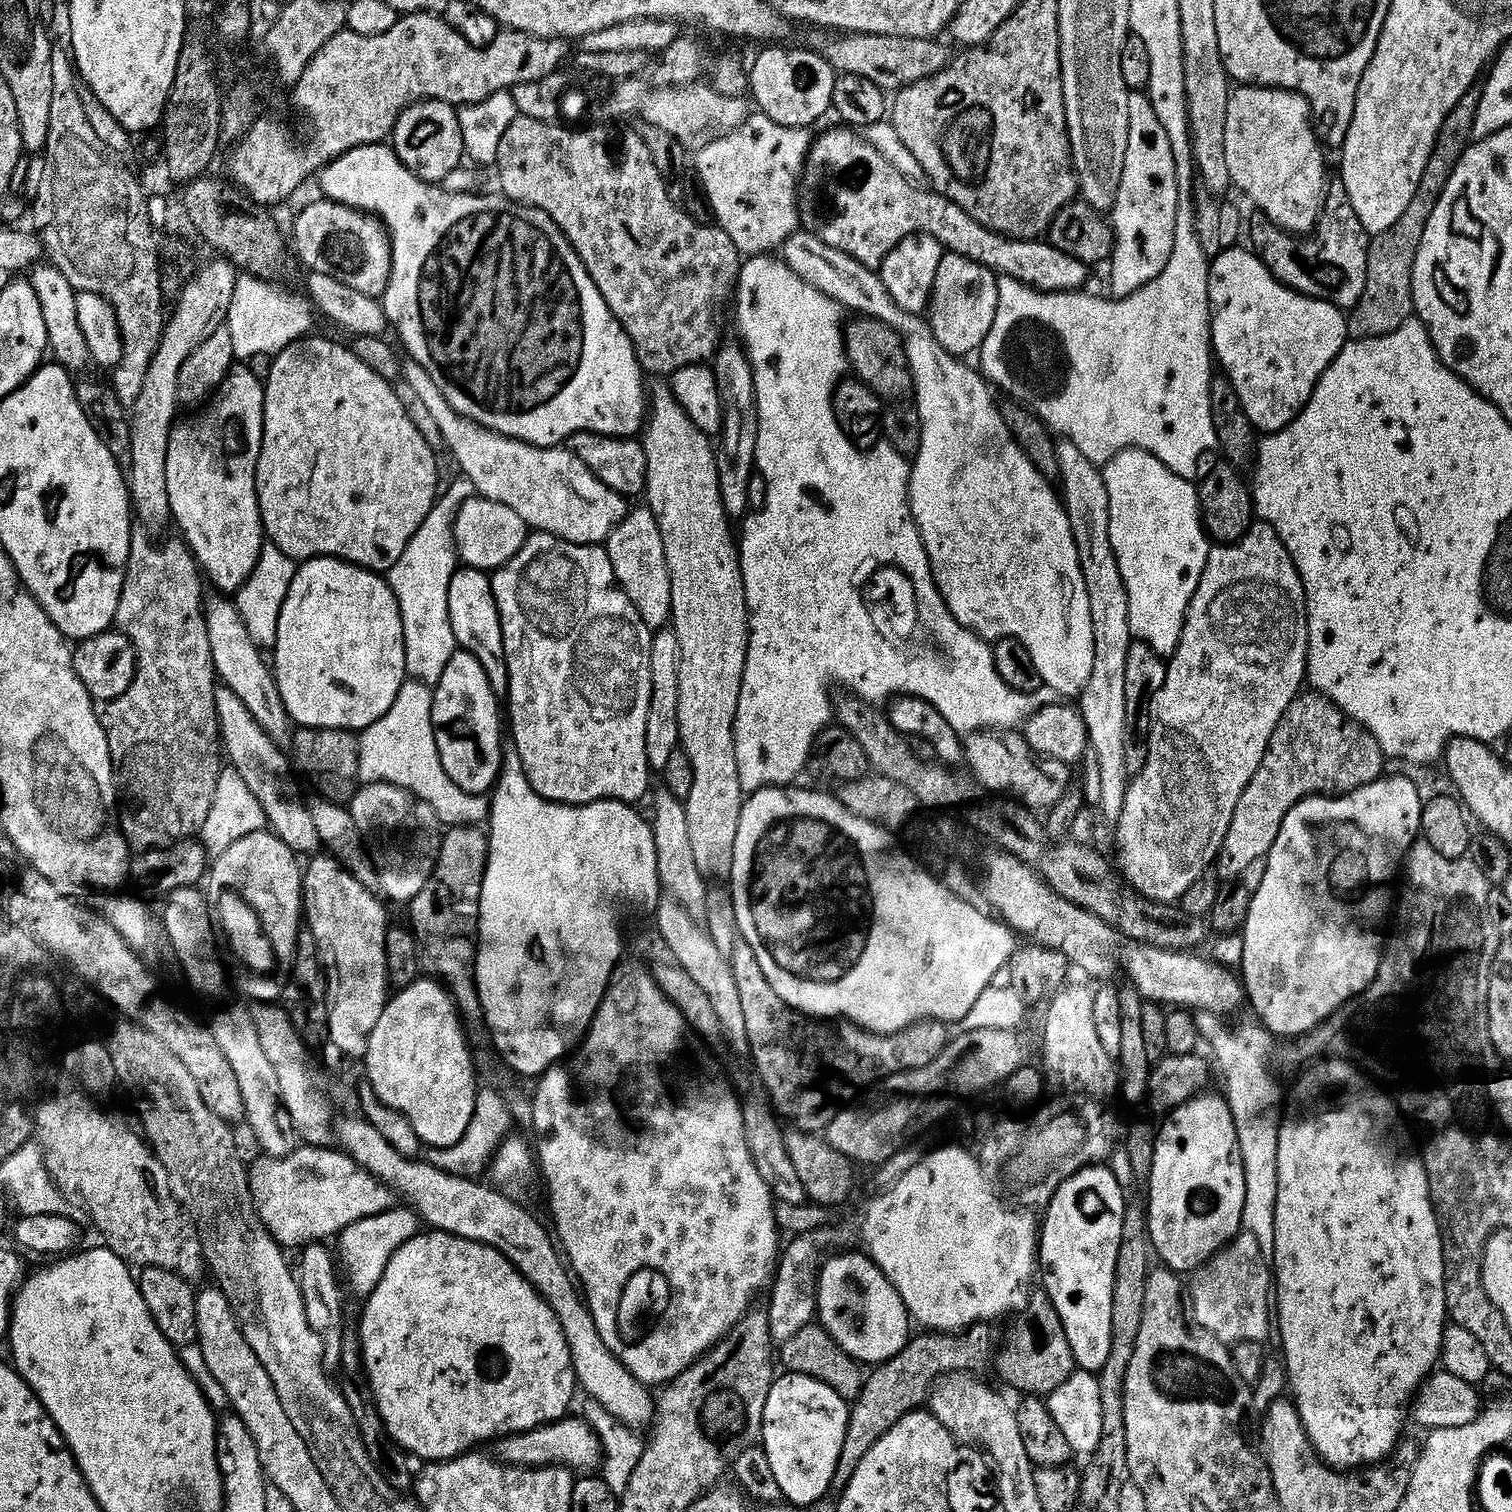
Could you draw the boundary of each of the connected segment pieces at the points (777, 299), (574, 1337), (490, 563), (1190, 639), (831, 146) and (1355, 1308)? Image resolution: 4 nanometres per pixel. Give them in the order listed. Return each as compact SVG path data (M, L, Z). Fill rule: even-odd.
M752 254L749 255L740 265L739 274L737 276L737 282L734 286L734 293L736 292L736 324L738 326L738 332L740 334L742 346L748 355L748 360L752 366L752 381L755 384L755 394L753 396L753 403L756 410L756 438L755 438L755 469L760 475L764 475L764 508L760 508L749 511L747 515L743 517L740 532L738 528L738 555L740 558L740 573L742 574L742 582L744 583L744 597L746 598L746 606L748 607L748 653L746 654L746 662L744 663L744 673L742 674L742 686L740 687L740 693L738 694L738 710L736 711L736 717L734 718L734 726L732 727L732 733L734 734L734 758L738 762L738 778L740 779L740 787L745 793L751 794L758 788L767 788L769 786L788 786L793 783L792 780L796 775L805 771L808 763L808 753L811 750L812 743L815 740L815 736L823 731L826 725L829 723L830 717L833 715L832 706L830 703L830 687L828 683L831 680L837 680L837 685L843 686L847 691L860 696L862 699L869 702L881 702L880 700L887 701L889 698L895 697L897 694L903 694L905 696L920 696L925 699L926 702L930 702L936 707L942 714L942 717L946 718L946 721L950 722L956 731L960 734L967 734L975 732L981 728L998 728L1001 730L1012 730L1017 727L1033 711L1032 706L1033 697L1026 692L1019 692L1014 690L1010 686L1006 686L1006 682L1002 682L1002 678L998 678L998 670L994 670L994 658L992 657L992 650L989 641L983 640L981 636L977 636L976 633L971 632L966 626L962 626L954 618L954 614L950 614L950 610L946 606L946 602L942 598L942 594L937 590L936 583L932 577L932 571L930 570L930 562L928 561L928 555L924 549L924 543L920 537L920 531L918 526L914 522L912 517L912 511L908 505L908 474L910 471L909 461L902 454L898 454L898 450L894 450L894 446L887 442L877 442L872 445L868 451L860 451L855 446L853 441L849 439L845 430L840 426L835 412L832 410L832 397L834 395L834 389L836 385L845 377L848 370L848 361L846 359L846 349L844 347L844 314L843 305L837 303L836 300L830 299L828 295L822 294L818 290L814 290L810 287L804 279L798 278L791 270L789 270L787 264L781 259L774 259L770 254ZM883 564L893 564L896 568L901 568L906 572L905 576L900 576L895 580L888 572L880 572L875 576L876 568L880 568ZM866 583L866 600L867 604L864 605L864 596L860 593L860 587Z
M359 1115L348 1116L341 1124L339 1121L334 1134L338 1140L340 1138L339 1147L360 1167L392 1185L401 1197L406 1196L423 1223L424 1220L428 1223L425 1225L437 1232L449 1232L500 1251L536 1287L536 1292L547 1302L550 1310L554 1310L554 1318L558 1318L558 1326L562 1326L562 1334L570 1350L576 1383L582 1391L602 1402L602 1406L606 1406L606 1410L610 1410L610 1414L614 1414L614 1418L622 1421L627 1428L644 1430L653 1423L653 1393L648 1393L651 1391L634 1374L630 1374L628 1367L604 1344L598 1334L598 1326L594 1326L592 1311L581 1289L574 1283L549 1229L547 1232L536 1221L534 1213L527 1212L499 1187L487 1188L476 1180L467 1180L467 1175L444 1172L431 1162L398 1154L390 1142L386 1142L386 1138L382 1138L382 1134L378 1134L378 1130Z
M472 496L461 504L453 518L453 542L461 565L481 570L495 570L503 566L524 545L524 539L530 535L527 524L518 518L510 506L502 506L502 502L494 502L485 496Z
M1253 522L1233 544L1216 544L1209 547L1202 578L1196 580L1196 589L1192 591L1188 608L1184 611L1184 625L1176 648L1166 660L1166 678L1162 686L1158 686L1152 699L1150 706L1152 722L1148 726L1146 737L1148 749L1144 765L1140 772L1129 779L1126 798L1122 802L1122 814L1114 821L1116 852L1120 855L1120 868L1124 871L1125 878L1136 887L1133 889L1139 895L1153 902L1179 901L1186 888L1213 867L1222 846L1222 838L1226 838L1226 830L1230 826L1234 806L1238 806L1238 798L1242 790L1246 790L1250 778L1254 778L1254 770L1258 770L1258 762L1262 762L1262 754L1266 754L1270 734L1274 734L1274 726L1278 726L1282 714L1305 683L1307 646L1307 602L1304 600L1302 578L1282 539L1275 532L1274 526L1265 522Z
M839 127L809 143L802 165L802 183L796 194L796 210L803 231L814 233L826 246L834 246L834 250L842 250L876 270L902 238L925 232L947 251L984 264L1001 277L1013 276L1041 292L1070 292L1087 285L1084 283L1088 280L1089 265L1070 258L1070 254L1062 254L1047 239L1019 240L1017 236L1003 236L982 226L982 222L974 222L950 198L913 183L905 173L903 176L879 152L881 149L859 131Z
M1320 1058L1301 1072L1304 1073L1292 1092L1292 1109L1288 1117L1285 1115L1281 1119L1277 1134L1278 1198L1274 1206L1274 1258L1270 1262L1274 1269L1274 1320L1280 1323L1280 1344L1284 1347L1282 1363L1290 1392L1292 1388L1290 1399L1302 1418L1302 1426L1314 1450L1325 1464L1337 1470L1355 1470L1393 1455L1392 1447L1404 1428L1410 1401L1428 1373L1437 1367L1446 1327L1444 1247L1440 1241L1440 1222L1432 1208L1424 1161L1421 1153L1412 1149L1412 1140L1404 1129L1405 1121L1389 1093L1371 1088L1369 1077L1344 1058Z

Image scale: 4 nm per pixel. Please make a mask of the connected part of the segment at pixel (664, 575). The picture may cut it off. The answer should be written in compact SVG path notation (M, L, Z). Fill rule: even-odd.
M647 506L633 507L612 528L606 541L610 566L616 575L616 582L630 598L638 618L646 626L659 630L669 623L672 615L670 606L670 574L666 570L666 554L662 550L662 534L658 534L658 522Z

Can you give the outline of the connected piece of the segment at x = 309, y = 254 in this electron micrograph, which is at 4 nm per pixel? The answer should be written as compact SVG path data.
M319 199L310 201L301 212L295 213L290 233L291 247L292 244L296 247L307 271L330 274L336 281L345 282L346 286L359 293L373 298L381 297L389 281L389 266L392 263L392 242L388 238L388 229L375 215L351 208L348 204L340 204L337 200Z

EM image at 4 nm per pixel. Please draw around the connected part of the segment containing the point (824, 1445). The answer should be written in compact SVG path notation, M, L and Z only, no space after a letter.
M796 1372L780 1374L773 1379L770 1394L766 1394L766 1410L762 1414L760 1440L769 1459L774 1481L781 1488L782 1497L793 1506L812 1504L824 1496L832 1487L832 1475L839 1451L842 1450L842 1438L846 1434L849 1401L843 1400L838 1393L830 1390L822 1382L809 1376L800 1376Z

